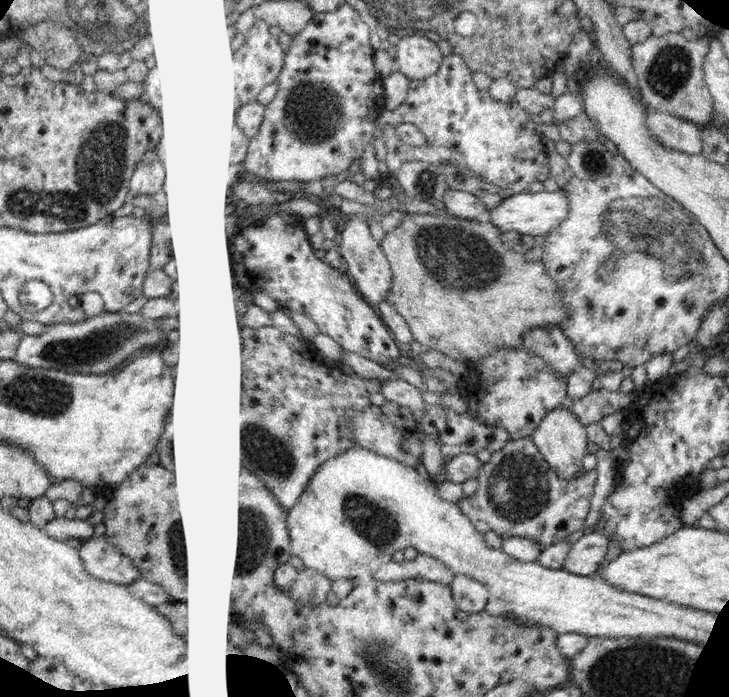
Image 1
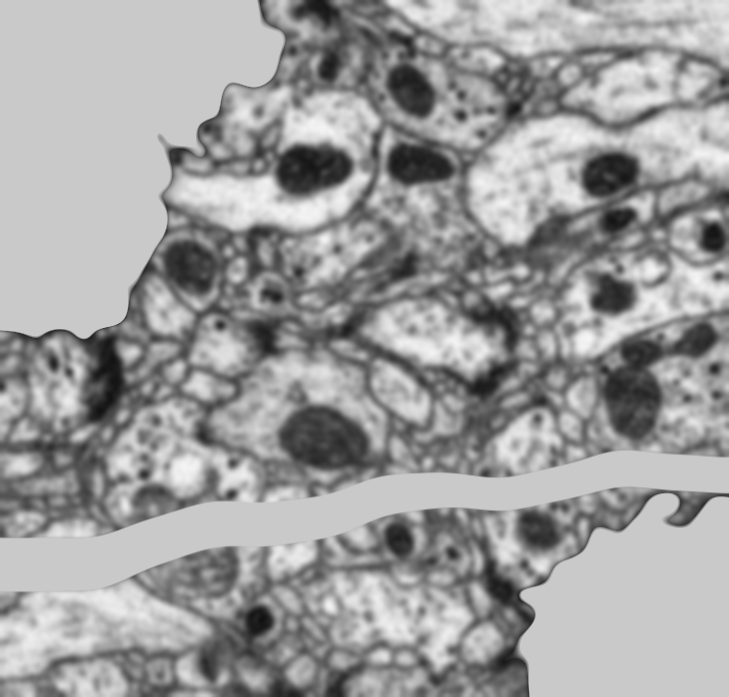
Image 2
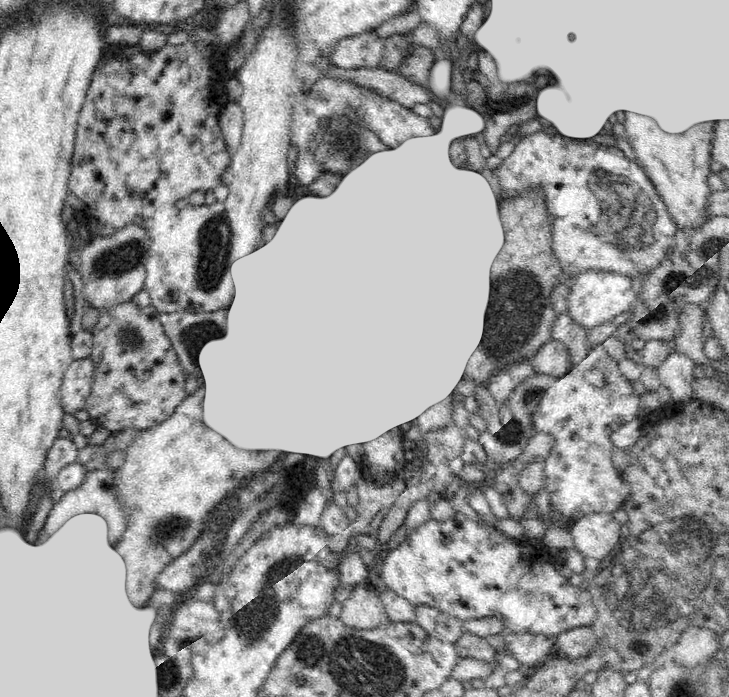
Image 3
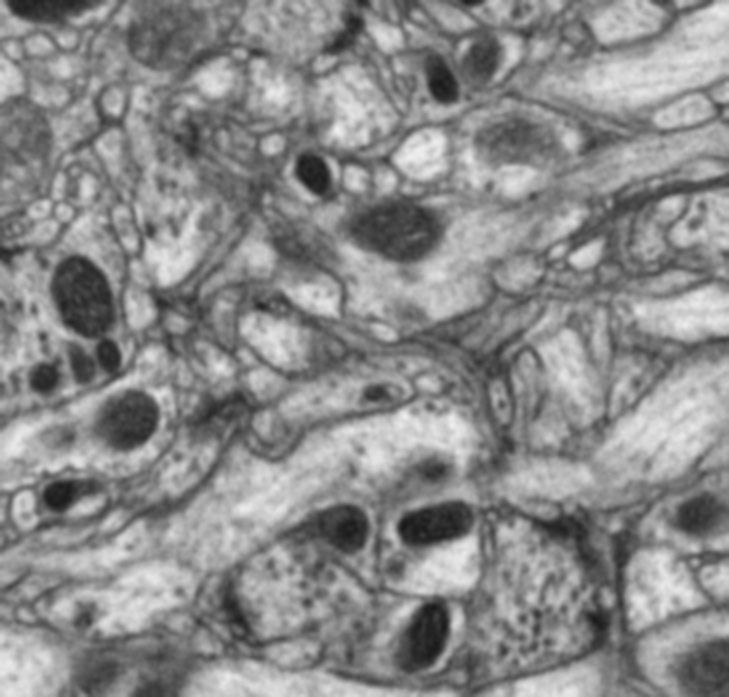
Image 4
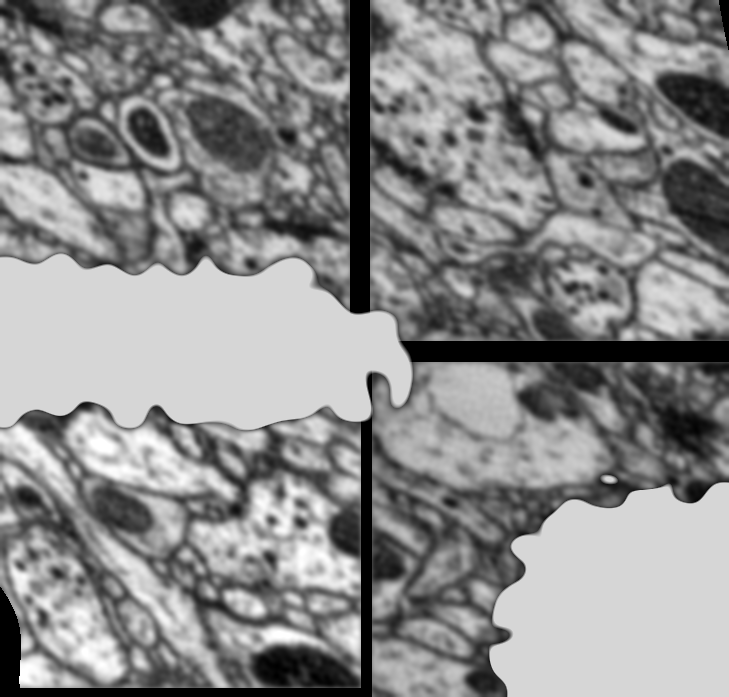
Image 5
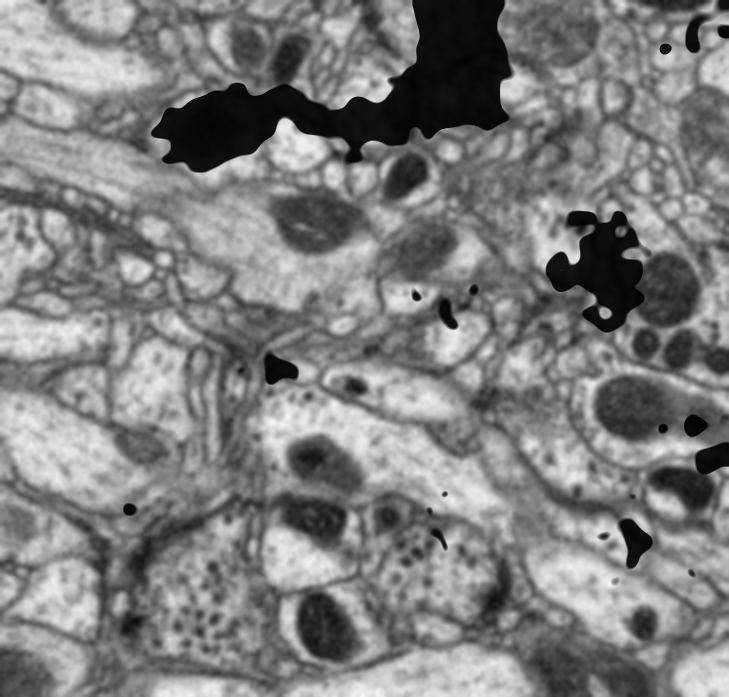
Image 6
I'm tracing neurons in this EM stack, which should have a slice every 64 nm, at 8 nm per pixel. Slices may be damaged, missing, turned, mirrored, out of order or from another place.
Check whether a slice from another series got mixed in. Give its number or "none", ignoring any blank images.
5

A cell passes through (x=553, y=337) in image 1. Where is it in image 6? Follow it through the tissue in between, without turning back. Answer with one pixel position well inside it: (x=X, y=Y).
(x=198, y=282)

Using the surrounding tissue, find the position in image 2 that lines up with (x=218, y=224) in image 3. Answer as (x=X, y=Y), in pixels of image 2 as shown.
(x=288, y=171)

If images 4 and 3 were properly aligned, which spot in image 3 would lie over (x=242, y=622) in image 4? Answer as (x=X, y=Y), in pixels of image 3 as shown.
(x=95, y=425)

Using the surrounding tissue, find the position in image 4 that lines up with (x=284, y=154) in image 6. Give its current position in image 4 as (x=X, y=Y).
(x=438, y=164)

